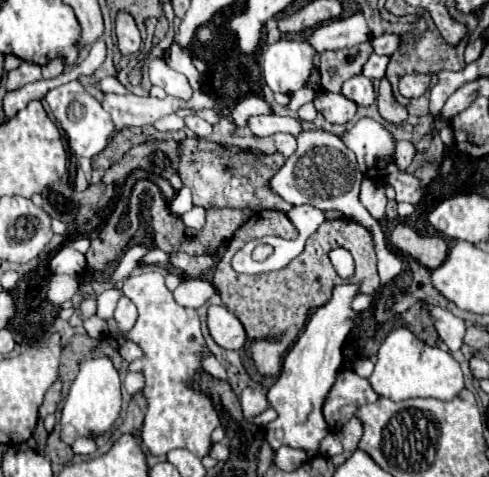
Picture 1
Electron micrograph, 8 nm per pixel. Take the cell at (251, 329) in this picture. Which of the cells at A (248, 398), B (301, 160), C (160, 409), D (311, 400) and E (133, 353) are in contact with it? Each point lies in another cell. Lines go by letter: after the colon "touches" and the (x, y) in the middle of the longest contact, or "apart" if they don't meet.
A: apart
B: touches (373, 241)
C: apart
D: touches (314, 309)
E: apart

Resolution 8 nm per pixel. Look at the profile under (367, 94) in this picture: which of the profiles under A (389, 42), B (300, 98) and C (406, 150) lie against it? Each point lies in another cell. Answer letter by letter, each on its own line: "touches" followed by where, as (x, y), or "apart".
A: apart
B: apart
C: apart

